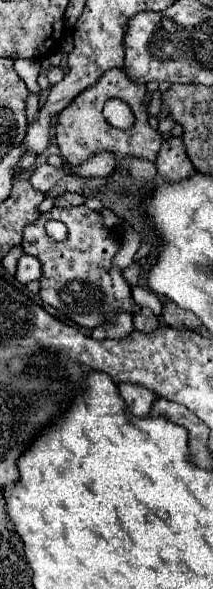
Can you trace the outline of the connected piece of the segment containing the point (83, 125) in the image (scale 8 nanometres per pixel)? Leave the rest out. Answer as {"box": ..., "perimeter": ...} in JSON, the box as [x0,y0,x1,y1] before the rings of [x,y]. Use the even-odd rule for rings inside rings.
{"box":[55,69,161,171],"perimeter":[[[109,69],[107,73],[103,73],[101,79],[93,87],[85,89],[75,101],[71,101],[57,115],[55,137],[57,137],[57,145],[59,145],[59,151],[61,151],[61,157],[65,161],[69,161],[69,165],[81,165],[85,159],[89,159],[97,151],[111,151],[117,157],[115,171],[123,171],[123,169],[119,169],[119,159],[123,159],[123,157],[143,157],[143,159],[155,161],[155,155],[157,155],[159,143],[161,143],[161,135],[159,135],[159,131],[155,131],[149,125],[149,115],[147,115],[147,109],[143,107],[145,93],[147,93],[145,85],[133,83],[125,75],[123,69]],[[107,97],[109,99],[119,97],[119,99],[123,99],[131,107],[131,111],[135,115],[135,127],[121,131],[121,129],[111,127],[105,121],[101,111],[103,111],[103,105],[105,105]]]}

